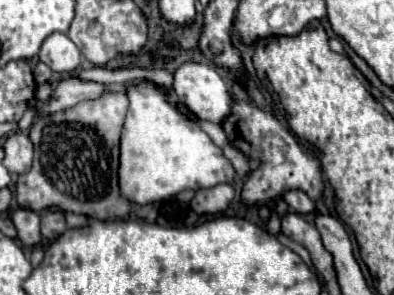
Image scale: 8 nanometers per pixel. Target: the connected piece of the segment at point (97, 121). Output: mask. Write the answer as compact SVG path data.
M106 91L98 99L80 101L78 105L54 115L38 115L30 127L30 141L34 143L34 163L28 173L22 173L16 181L16 201L24 209L44 211L50 205L58 205L68 213L80 213L92 219L110 221L128 215L130 201L120 195L118 187L118 155L120 155L120 131L128 109L128 97L122 91Z

